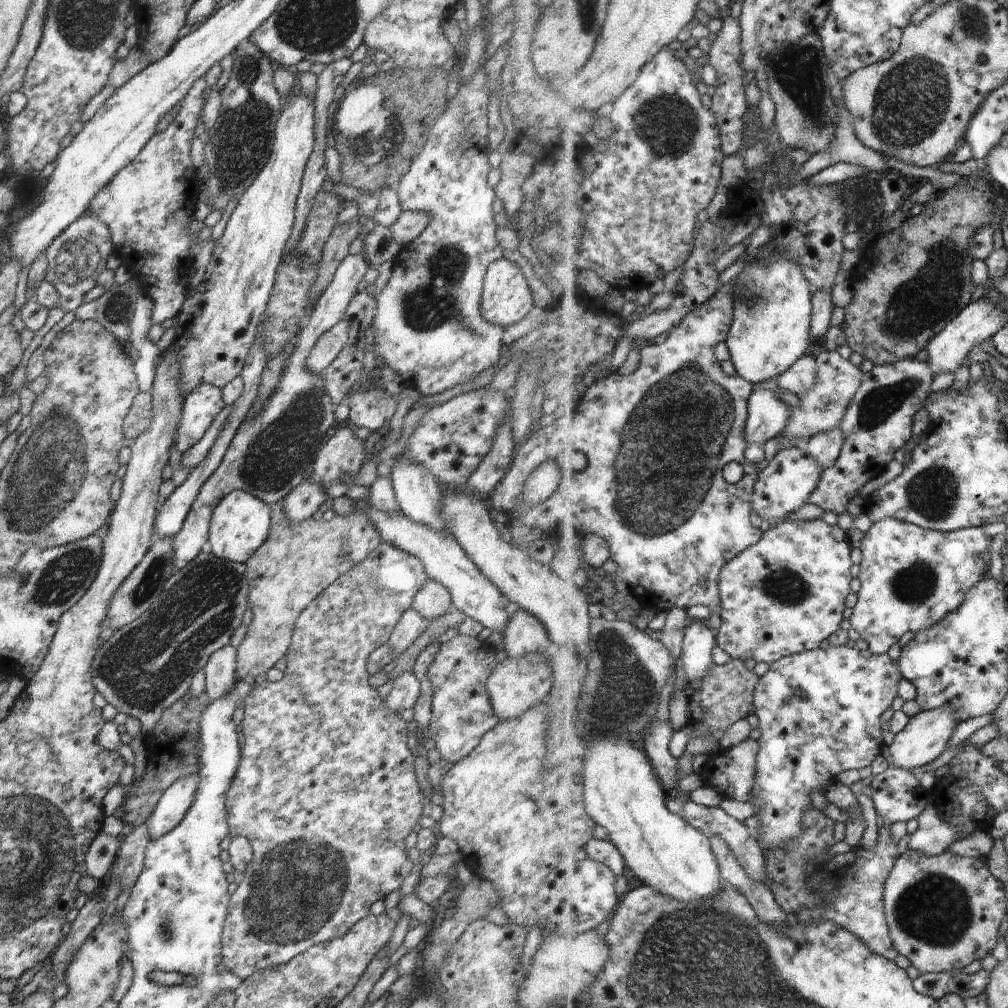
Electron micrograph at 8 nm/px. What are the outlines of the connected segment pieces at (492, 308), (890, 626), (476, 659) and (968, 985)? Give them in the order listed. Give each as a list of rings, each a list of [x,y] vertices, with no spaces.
[[[500,257],[488,265],[481,294],[481,313],[486,320],[506,330],[510,325],[520,322],[534,306],[531,288],[516,263]]]
[[[903,518],[882,519],[881,521],[874,522],[871,529],[866,533],[860,547],[863,551],[863,561],[860,564],[862,586],[858,593],[859,600],[854,607],[854,612],[850,619],[853,628],[867,640],[870,649],[876,654],[881,655],[882,653],[887,653],[888,650],[890,650],[896,642],[902,640],[910,630],[918,633],[919,631],[932,628],[936,623],[940,623],[941,620],[944,620],[950,613],[956,612],[966,602],[971,589],[988,577],[988,567],[989,564],[992,564],[992,542],[994,542],[994,539],[995,537],[986,534],[984,527],[970,527],[956,532],[942,532],[925,529],[917,524],[909,523]]]
[[[459,634],[440,645],[427,670],[433,686],[428,736],[434,740],[441,758],[454,764],[466,758],[480,744],[486,732],[501,721],[490,704],[485,685],[498,662],[495,650],[488,650],[477,638]]]
[[[985,969],[969,974],[965,970],[921,974],[913,979],[918,992],[940,1000],[948,994],[958,993],[965,999],[986,993],[991,983],[991,972]]]

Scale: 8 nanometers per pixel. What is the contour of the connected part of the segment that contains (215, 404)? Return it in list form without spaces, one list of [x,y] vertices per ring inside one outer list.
[[[208,383],[197,386],[181,406],[175,448],[182,454],[196,444],[226,406],[221,388]]]

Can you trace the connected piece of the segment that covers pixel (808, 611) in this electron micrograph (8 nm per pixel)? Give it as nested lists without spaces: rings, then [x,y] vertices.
[[[823,519],[803,520],[803,521],[788,521],[783,525],[776,525],[768,529],[762,540],[757,545],[750,547],[744,551],[736,559],[729,562],[721,574],[721,597],[723,610],[721,618],[723,620],[718,637],[718,645],[723,648],[732,659],[750,660],[754,658],[757,662],[767,662],[769,665],[777,663],[786,657],[796,653],[801,653],[809,650],[816,650],[822,646],[824,640],[828,640],[832,634],[836,634],[842,628],[842,622],[846,618],[846,610],[848,610],[848,596],[852,594],[852,568],[854,568],[854,560],[852,560],[852,544],[850,544],[850,536],[848,531],[840,528],[838,525],[831,526]]]

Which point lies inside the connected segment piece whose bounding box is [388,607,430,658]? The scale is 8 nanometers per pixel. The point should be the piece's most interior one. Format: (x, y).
(411, 625)

